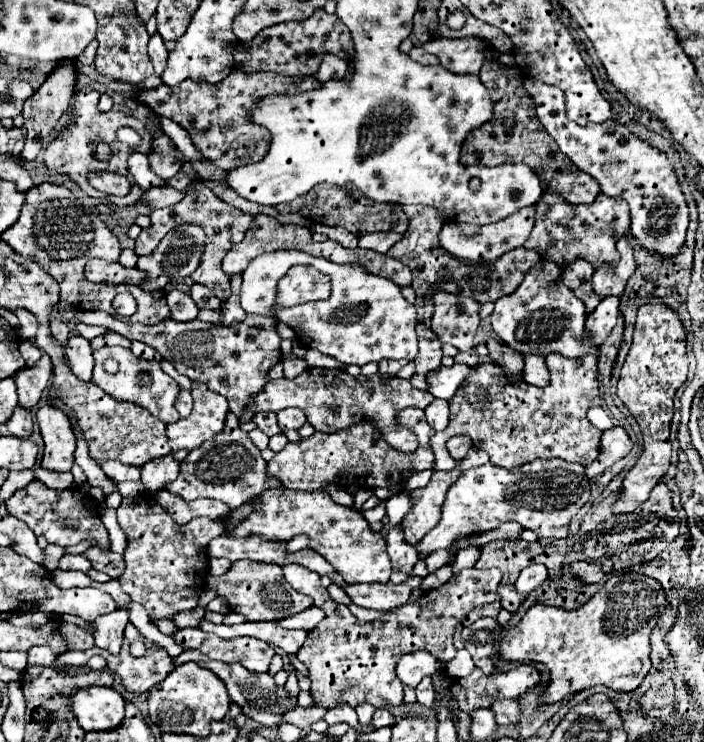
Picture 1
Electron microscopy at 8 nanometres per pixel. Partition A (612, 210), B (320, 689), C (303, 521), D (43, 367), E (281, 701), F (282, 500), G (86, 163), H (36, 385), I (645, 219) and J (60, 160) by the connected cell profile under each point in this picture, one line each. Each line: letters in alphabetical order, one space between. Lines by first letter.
A
B
C F
D H
E
G J
I

